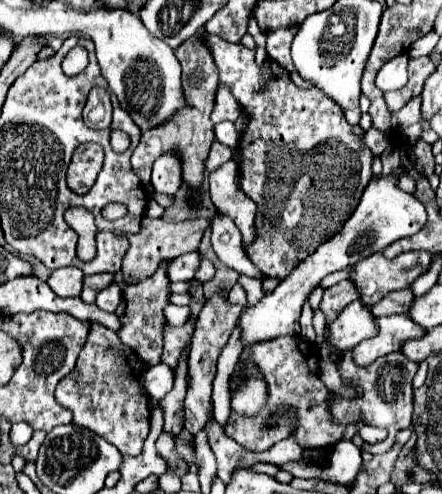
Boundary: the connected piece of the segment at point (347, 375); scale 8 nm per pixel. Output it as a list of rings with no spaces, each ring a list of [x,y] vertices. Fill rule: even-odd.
[[[350,351],[344,353],[340,367],[338,367],[344,385],[352,385],[356,383],[362,389],[362,397],[356,399],[342,399],[338,395],[332,395],[332,417],[336,423],[348,425],[348,423],[358,423],[360,419],[364,419],[368,425],[378,427],[378,429],[386,429],[388,437],[380,443],[374,445],[364,445],[364,451],[370,451],[372,455],[376,453],[386,453],[392,449],[392,445],[396,443],[396,433],[400,429],[410,427],[410,419],[412,419],[412,379],[418,371],[418,365],[410,359],[406,359],[400,351],[398,353],[388,353],[380,359],[376,359],[370,367],[354,367],[354,361],[350,359]]]

